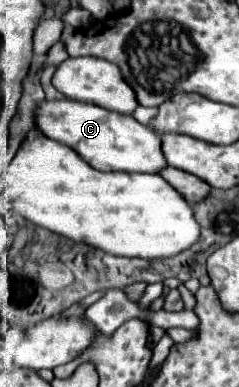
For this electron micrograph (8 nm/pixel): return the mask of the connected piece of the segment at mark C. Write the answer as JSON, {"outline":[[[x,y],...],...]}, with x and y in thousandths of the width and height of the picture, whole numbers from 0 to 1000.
{"outline":[[[259,253],[259,258],[184,258],[176,269],[159,269],[159,279],[142,284],[142,315],[184,351],[293,377],[335,398],[351,419],[427,444],[502,439],[502,444],[644,450],[695,429],[669,351],[644,346],[644,336],[628,336],[619,326],[561,310],[561,300],[460,289],[402,269]]]}

